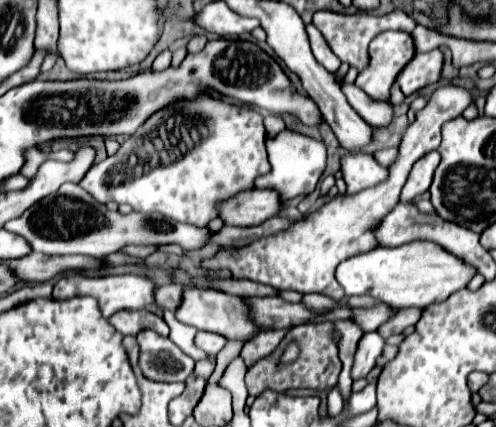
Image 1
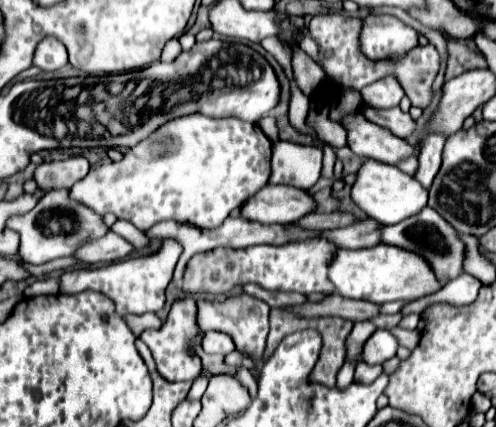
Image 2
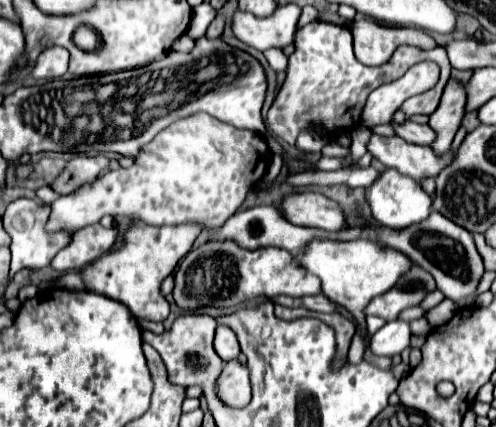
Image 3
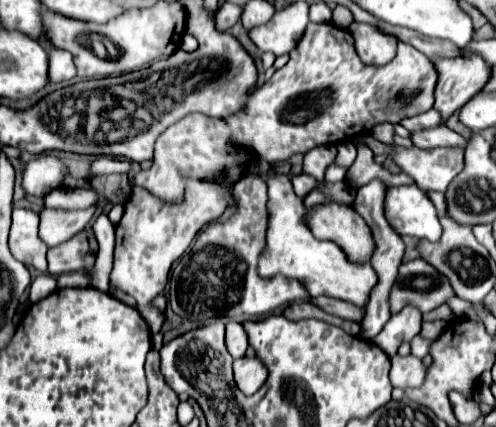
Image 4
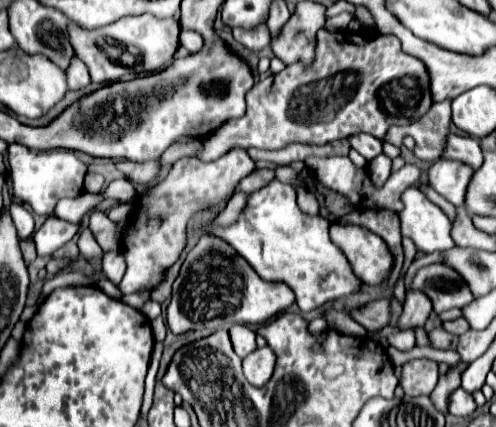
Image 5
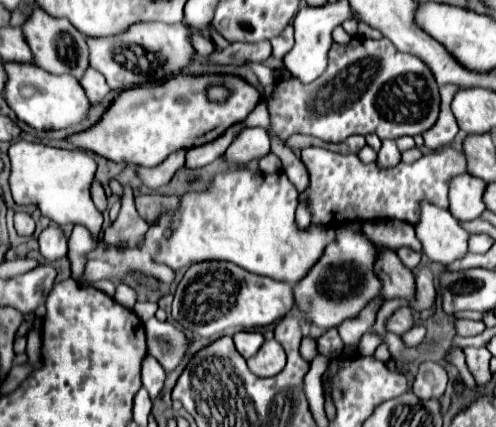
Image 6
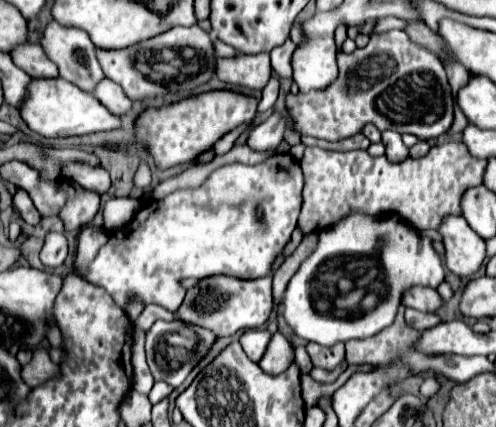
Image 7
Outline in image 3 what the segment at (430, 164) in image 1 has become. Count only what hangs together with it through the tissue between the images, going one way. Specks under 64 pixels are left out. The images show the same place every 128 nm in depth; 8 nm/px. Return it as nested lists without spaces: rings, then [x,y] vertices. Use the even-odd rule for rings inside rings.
[[[450,80],[440,100],[440,106],[436,108],[434,114],[430,114],[428,124],[436,132],[436,140],[430,144],[430,148],[436,152],[436,156],[448,152],[454,140],[454,134],[464,116],[464,104],[466,104],[464,94],[466,94],[464,86],[460,86],[456,80]]]

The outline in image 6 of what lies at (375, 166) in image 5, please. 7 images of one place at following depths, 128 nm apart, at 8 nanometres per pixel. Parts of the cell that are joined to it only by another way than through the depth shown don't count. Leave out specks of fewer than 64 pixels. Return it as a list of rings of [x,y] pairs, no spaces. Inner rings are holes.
[[[384,140],[376,158],[378,168],[394,168],[398,162],[400,162],[400,150],[396,148],[394,140]]]

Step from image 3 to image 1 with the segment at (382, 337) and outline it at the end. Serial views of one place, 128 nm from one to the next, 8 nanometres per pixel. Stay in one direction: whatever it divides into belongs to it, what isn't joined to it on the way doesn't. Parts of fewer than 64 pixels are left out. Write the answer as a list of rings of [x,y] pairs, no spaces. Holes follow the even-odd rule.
[[[366,332],[360,342],[358,342],[358,350],[354,354],[354,364],[352,364],[352,380],[360,380],[364,378],[372,368],[376,358],[382,354],[384,348],[384,338],[378,332]]]

